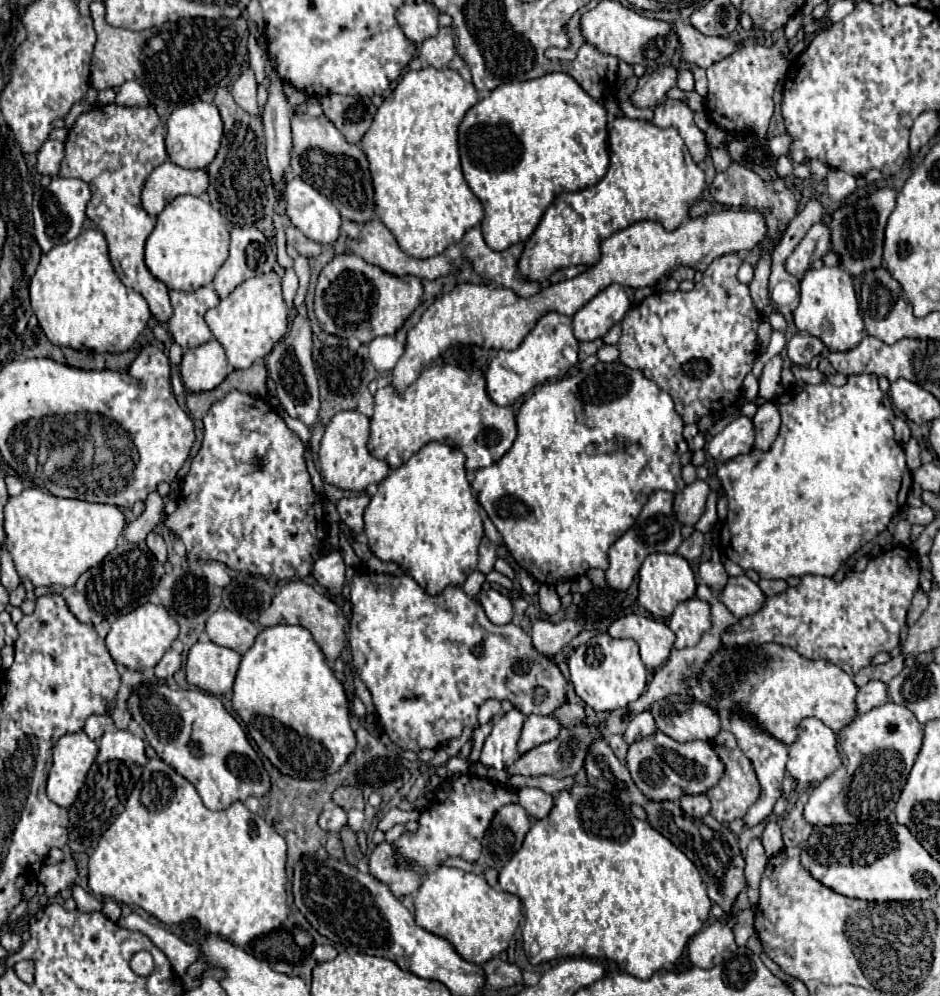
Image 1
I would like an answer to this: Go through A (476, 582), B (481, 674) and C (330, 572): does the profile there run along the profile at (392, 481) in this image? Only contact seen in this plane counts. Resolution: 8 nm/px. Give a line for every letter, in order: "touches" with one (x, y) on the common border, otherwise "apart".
A: touches (468, 575)
B: touches (426, 591)
C: apart

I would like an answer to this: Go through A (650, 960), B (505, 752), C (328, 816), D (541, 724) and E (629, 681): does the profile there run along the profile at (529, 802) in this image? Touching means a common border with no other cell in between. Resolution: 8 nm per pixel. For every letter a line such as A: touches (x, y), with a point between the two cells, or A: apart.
A: touches (549, 810)
B: apart
C: apart
D: apart
E: apart

